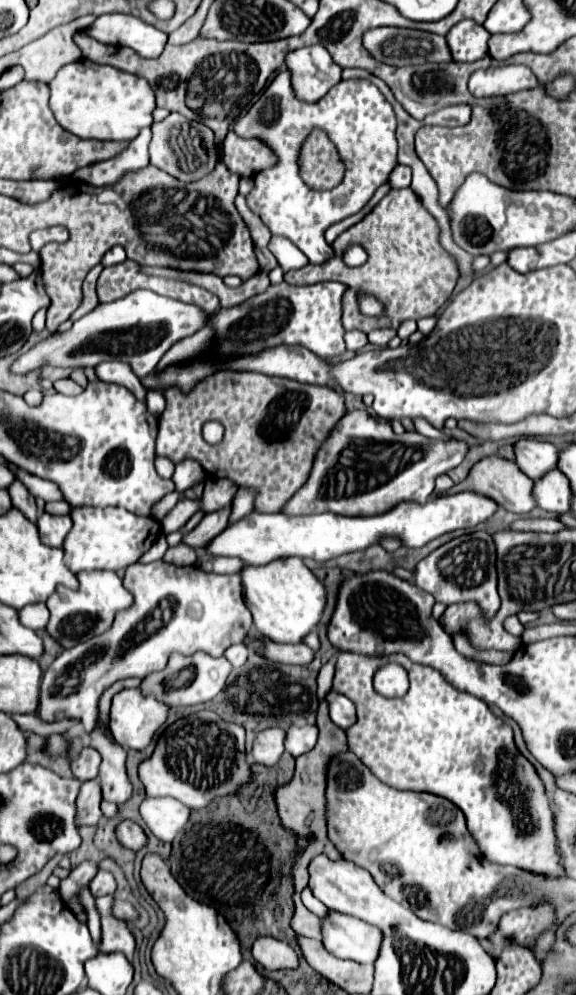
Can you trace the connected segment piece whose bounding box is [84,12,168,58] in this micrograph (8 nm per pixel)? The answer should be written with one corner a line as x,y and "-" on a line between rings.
122,12
103,14
84,32
90,37
113,46
132,48
144,58
156,58
166,46
168,36
150,24
146,24

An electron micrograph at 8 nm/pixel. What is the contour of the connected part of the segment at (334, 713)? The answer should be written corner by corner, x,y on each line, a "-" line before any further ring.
328,692
328,704
330,704
330,720
340,728
350,728
356,722
356,708
354,704
336,692

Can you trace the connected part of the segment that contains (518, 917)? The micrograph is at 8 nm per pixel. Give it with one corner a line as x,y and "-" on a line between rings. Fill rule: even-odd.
542,902
530,908
520,908
504,914
498,922
496,932
488,936
492,958
502,954
502,948
510,944
532,946
534,940
548,932
556,924
556,908
550,902

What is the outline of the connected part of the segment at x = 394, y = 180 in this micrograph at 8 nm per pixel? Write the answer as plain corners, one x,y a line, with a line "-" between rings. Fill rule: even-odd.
396,166
394,172
390,174
388,182
392,184
392,188
407,188
411,184
412,171
408,166

